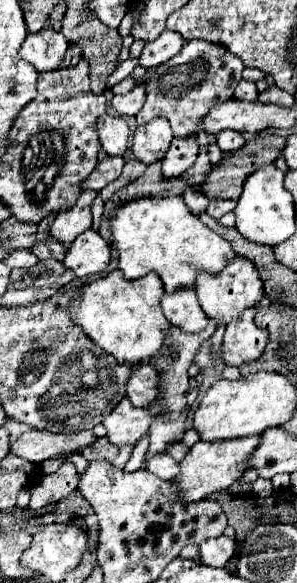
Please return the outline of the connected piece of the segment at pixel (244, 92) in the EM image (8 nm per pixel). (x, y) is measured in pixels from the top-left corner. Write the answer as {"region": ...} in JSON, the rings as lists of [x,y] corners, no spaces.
{"region":[[[241,80],[235,88],[235,98],[237,100],[247,100],[247,102],[255,102],[257,100],[257,88],[253,82],[249,80]]]}

